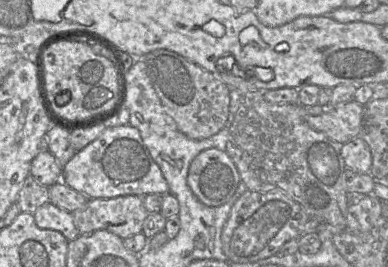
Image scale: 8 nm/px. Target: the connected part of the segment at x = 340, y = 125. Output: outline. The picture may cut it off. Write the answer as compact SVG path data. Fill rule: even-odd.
M351 100L318 116L306 114L306 122L330 139L345 144L359 136L363 114L364 106Z

